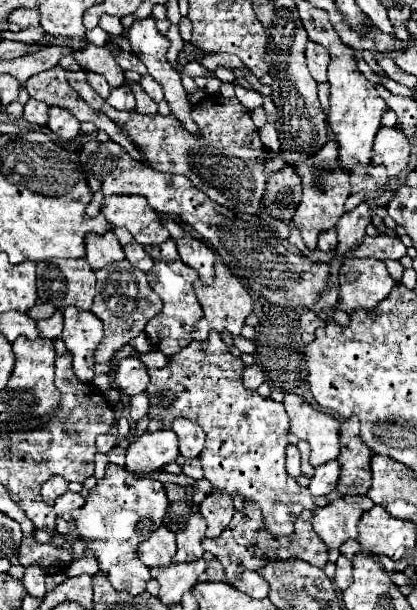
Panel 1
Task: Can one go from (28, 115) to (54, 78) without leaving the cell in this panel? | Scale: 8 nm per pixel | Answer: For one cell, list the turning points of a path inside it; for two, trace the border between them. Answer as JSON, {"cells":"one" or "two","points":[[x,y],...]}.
{"cells":"two","points":[[30,98],[37,99],[37,101],[42,101],[43,103],[45,103],[45,105],[48,105],[50,108]]}

